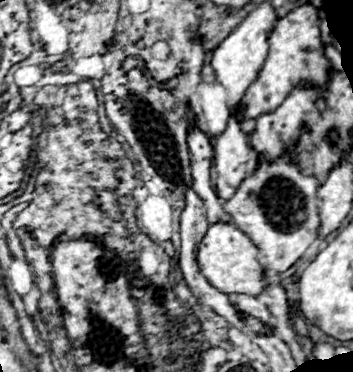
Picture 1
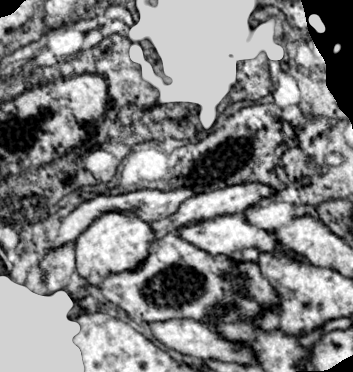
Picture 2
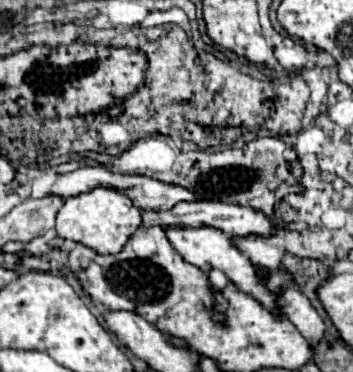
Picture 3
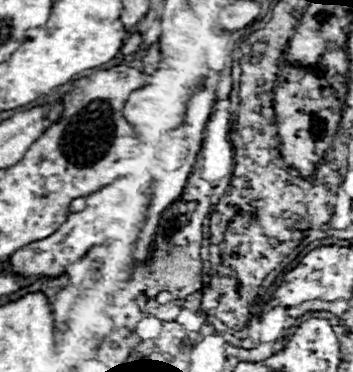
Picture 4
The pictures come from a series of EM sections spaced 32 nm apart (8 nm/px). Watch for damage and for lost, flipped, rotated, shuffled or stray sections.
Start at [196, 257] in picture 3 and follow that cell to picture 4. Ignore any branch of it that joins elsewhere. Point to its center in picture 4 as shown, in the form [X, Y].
[108, 211]

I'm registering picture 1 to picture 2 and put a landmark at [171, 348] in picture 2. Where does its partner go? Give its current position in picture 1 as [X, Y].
[349, 207]

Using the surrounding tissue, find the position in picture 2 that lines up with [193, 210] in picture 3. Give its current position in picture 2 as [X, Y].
[201, 202]

